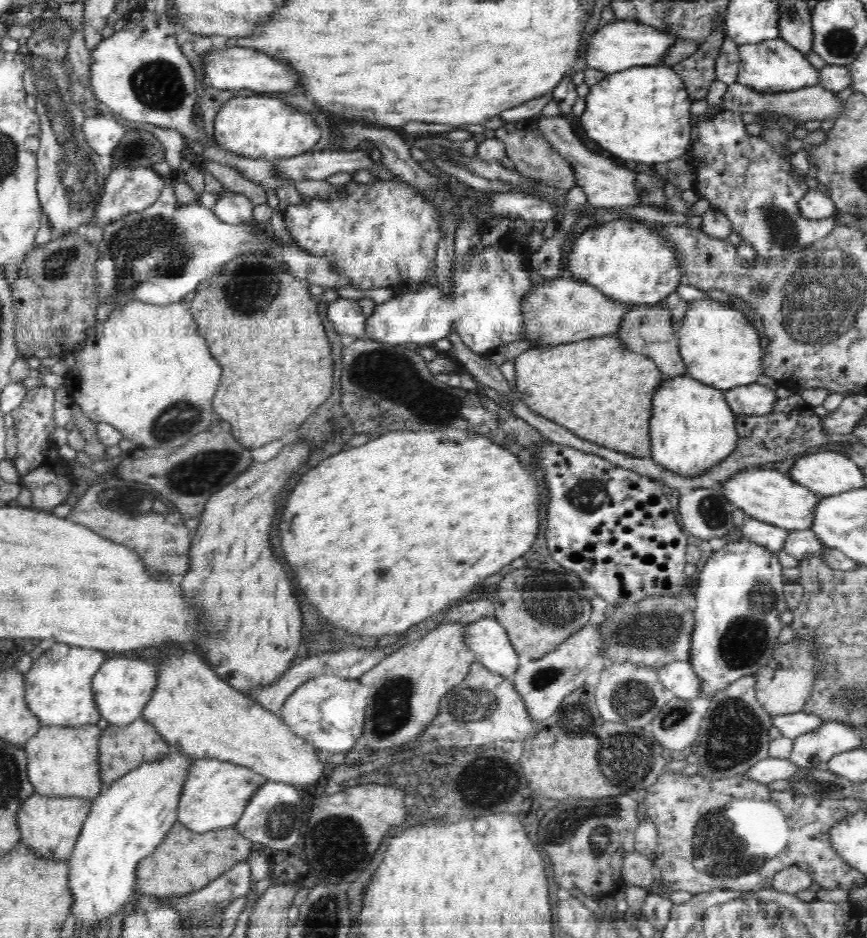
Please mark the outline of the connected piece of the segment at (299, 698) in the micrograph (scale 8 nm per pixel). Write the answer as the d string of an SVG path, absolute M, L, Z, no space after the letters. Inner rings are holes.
M323 674L304 682L279 708L278 715L294 734L301 736L318 751L327 755L344 753L354 748L364 732L366 694L358 680L344 680Z

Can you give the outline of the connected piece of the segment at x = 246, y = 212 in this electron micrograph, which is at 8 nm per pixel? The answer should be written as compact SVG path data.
M231 190L219 192L220 198L217 200L213 210L220 222L226 223L251 223L253 222L254 205L245 194L238 194Z

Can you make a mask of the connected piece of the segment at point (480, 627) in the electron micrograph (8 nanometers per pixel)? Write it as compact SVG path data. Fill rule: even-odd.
M485 617L474 623L467 623L465 645L473 651L476 661L494 674L511 680L515 677L519 668L519 656L507 631L496 618Z

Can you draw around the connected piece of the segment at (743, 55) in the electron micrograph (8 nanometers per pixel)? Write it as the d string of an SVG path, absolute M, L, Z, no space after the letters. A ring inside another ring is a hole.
M778 37L758 44L739 45L740 66L737 83L760 93L788 93L819 84L819 70L803 52Z

